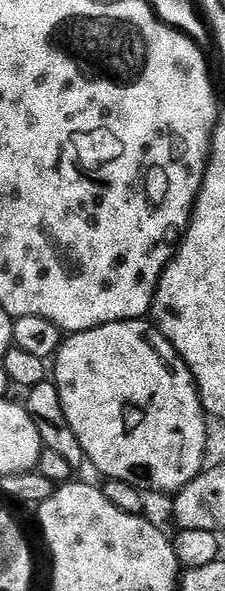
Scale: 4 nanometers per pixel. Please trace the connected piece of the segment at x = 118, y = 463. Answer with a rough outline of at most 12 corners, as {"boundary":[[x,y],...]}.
{"boundary":[[148,320],[66,336],[51,380],[102,478],[203,471],[197,384]]}

